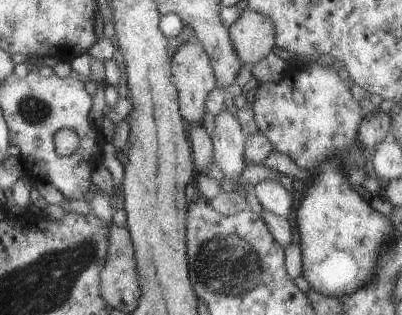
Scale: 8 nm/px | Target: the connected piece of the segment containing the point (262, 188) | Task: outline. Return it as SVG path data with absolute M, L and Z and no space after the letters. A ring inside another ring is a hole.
M264 179L253 187L264 210L271 210L283 218L293 214L293 198L291 192L275 179Z

